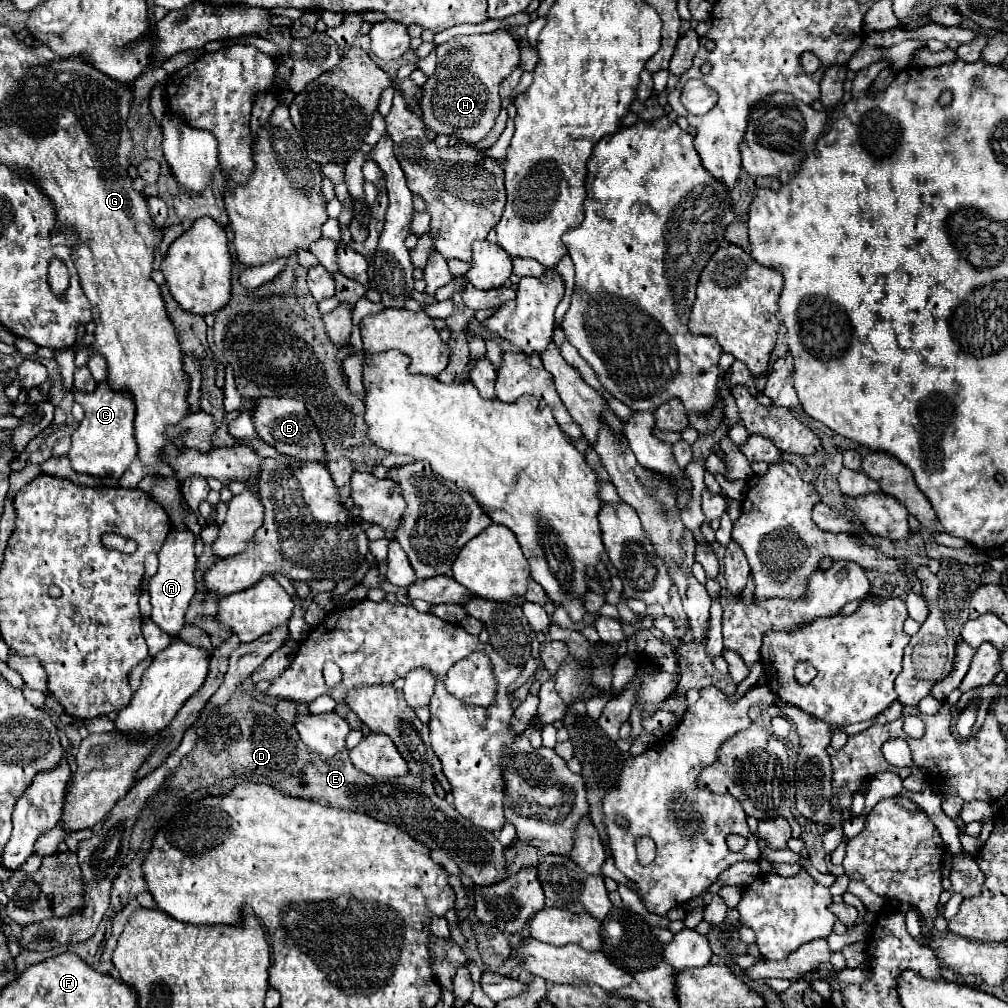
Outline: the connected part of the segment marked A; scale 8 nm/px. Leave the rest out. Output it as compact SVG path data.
M171 529L161 551L159 551L159 571L145 585L145 589L151 595L151 607L153 607L151 621L171 637L175 637L187 625L185 623L185 611L189 607L189 601L195 595L193 543L195 543L195 535L191 531Z

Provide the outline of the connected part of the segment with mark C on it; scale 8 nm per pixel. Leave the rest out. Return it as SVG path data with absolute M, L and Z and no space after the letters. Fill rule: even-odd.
M105 381L97 385L95 393L81 393L77 389L73 389L71 393L75 403L79 403L85 409L85 419L73 433L71 449L67 453L71 459L71 467L77 473L119 479L137 459L137 443L133 435L133 415L135 415L133 401L125 393L109 389Z

